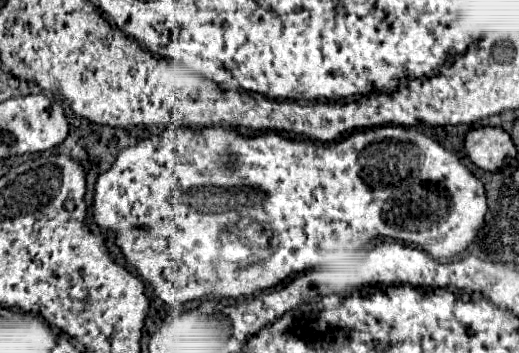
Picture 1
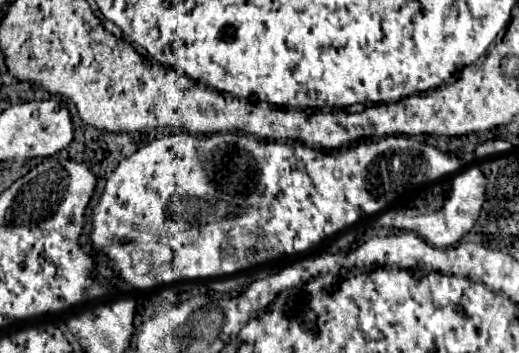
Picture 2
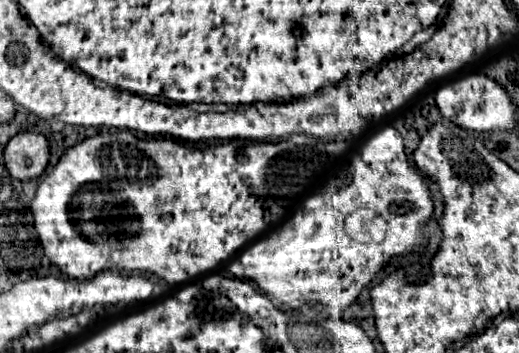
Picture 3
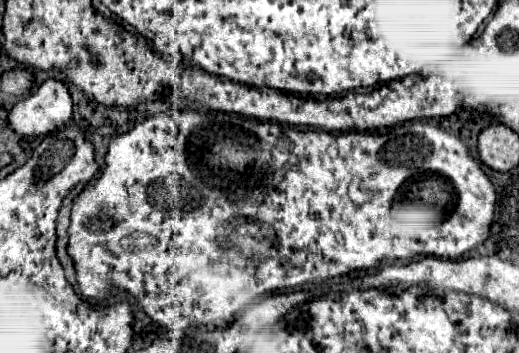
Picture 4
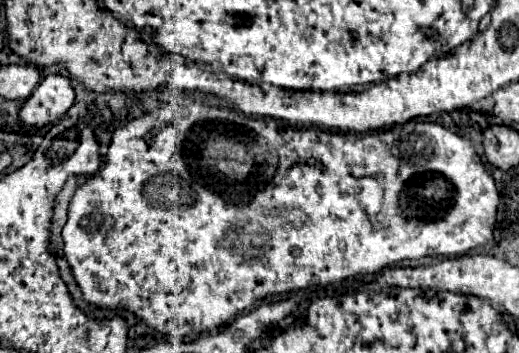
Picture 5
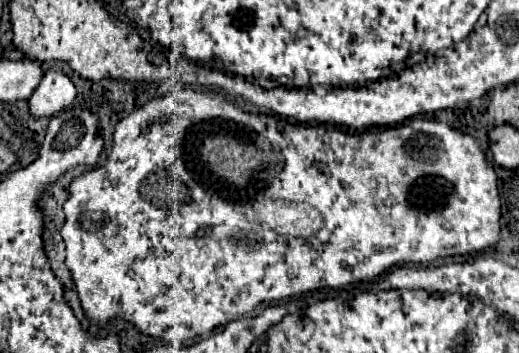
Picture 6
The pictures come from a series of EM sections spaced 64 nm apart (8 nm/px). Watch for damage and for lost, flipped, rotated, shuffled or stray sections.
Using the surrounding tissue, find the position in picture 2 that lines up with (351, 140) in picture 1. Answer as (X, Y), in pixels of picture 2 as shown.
(355, 152)

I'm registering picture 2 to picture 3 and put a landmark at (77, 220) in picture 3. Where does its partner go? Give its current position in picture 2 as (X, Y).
(444, 193)

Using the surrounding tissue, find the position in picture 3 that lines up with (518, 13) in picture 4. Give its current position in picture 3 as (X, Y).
(6, 23)

